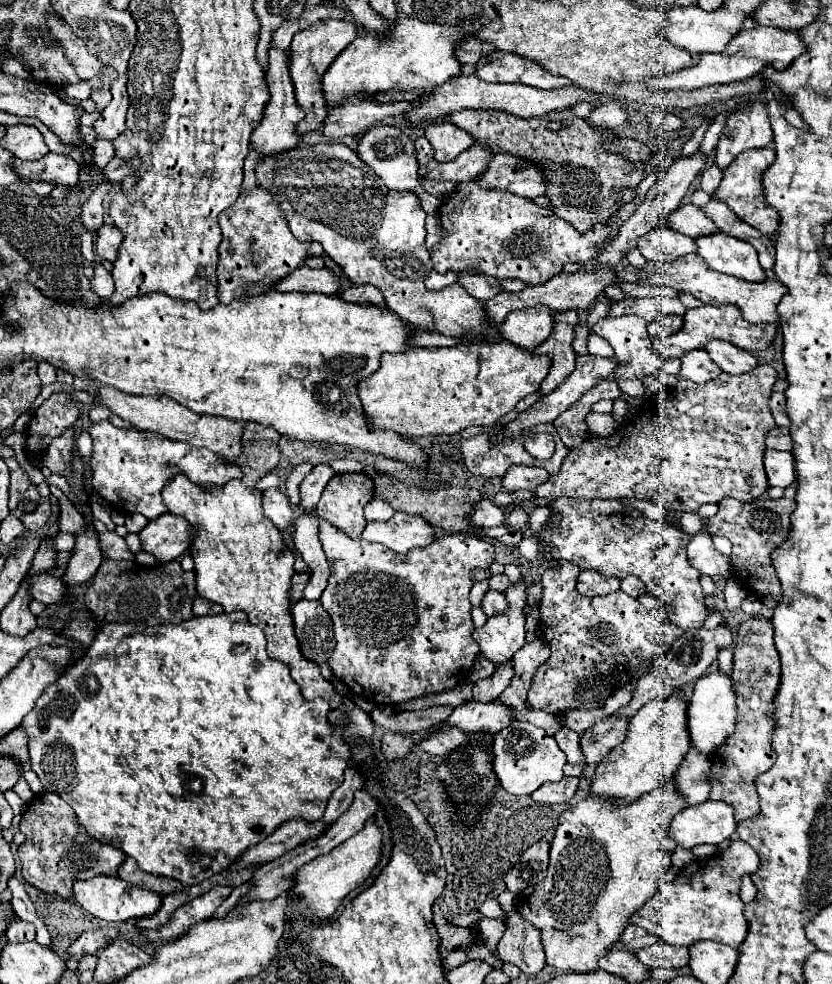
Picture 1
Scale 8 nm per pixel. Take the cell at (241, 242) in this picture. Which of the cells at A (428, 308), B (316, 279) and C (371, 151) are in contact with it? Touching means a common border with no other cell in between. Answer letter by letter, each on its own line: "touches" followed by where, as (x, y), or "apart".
A: touches (283, 215)
B: touches (288, 275)
C: apart

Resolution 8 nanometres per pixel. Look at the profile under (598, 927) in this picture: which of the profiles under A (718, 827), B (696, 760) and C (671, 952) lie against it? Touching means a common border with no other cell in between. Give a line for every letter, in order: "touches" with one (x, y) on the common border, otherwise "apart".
A: touches (668, 827)
B: touches (678, 792)
C: apart

